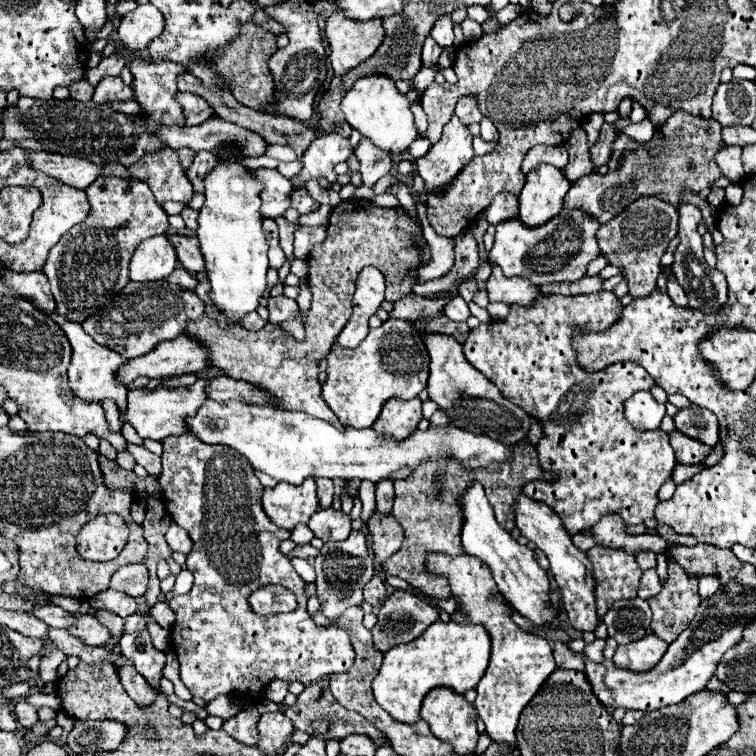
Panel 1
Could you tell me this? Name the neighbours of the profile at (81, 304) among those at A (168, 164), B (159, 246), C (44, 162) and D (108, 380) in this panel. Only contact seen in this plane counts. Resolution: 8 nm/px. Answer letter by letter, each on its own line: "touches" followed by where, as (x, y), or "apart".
A: touches (148, 187)
B: touches (136, 248)
C: touches (91, 183)
D: touches (66, 319)

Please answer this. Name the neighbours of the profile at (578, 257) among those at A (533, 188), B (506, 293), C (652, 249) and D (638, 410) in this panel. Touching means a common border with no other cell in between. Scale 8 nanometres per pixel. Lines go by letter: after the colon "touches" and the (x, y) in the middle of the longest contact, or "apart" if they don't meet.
A: touches (541, 223)
B: touches (512, 275)
C: touches (597, 239)
D: apart

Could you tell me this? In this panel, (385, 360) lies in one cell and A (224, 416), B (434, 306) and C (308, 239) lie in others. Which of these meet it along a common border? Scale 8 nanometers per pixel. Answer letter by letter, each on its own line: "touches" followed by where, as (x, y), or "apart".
A: touches (357, 427)
B: touches (401, 319)
C: apart

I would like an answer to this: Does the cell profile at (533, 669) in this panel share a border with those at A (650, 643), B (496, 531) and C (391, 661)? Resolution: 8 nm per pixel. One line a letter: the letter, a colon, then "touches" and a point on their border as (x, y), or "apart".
A: apart
B: touches (492, 577)
C: touches (470, 624)

